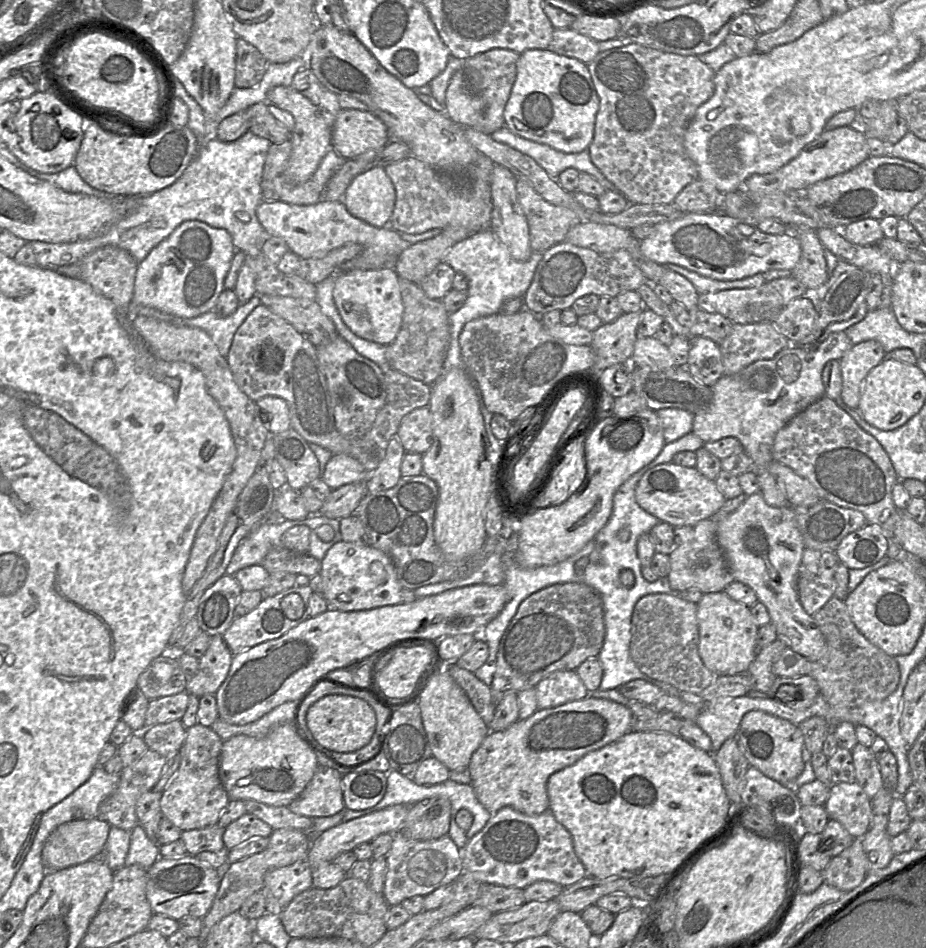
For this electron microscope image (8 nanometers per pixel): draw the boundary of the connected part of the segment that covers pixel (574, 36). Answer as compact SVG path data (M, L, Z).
M571 28L554 29L549 50L589 64L600 52L598 42Z

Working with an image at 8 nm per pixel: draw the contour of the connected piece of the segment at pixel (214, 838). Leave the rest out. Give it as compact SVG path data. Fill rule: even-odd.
M216 823L201 829L182 831L180 840L183 842L187 854L193 856L203 851L224 852L224 831L225 828Z

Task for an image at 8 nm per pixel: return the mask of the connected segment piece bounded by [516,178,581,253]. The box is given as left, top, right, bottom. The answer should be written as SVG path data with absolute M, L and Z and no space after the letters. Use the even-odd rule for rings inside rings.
M521 178L516 180L516 191L528 223L532 252L544 253L564 242L569 230L581 222L575 212L546 201Z

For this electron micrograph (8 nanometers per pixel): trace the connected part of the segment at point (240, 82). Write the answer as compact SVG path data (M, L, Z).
M236 38L235 87L251 88L258 84L268 64L268 60L256 47L242 38Z

